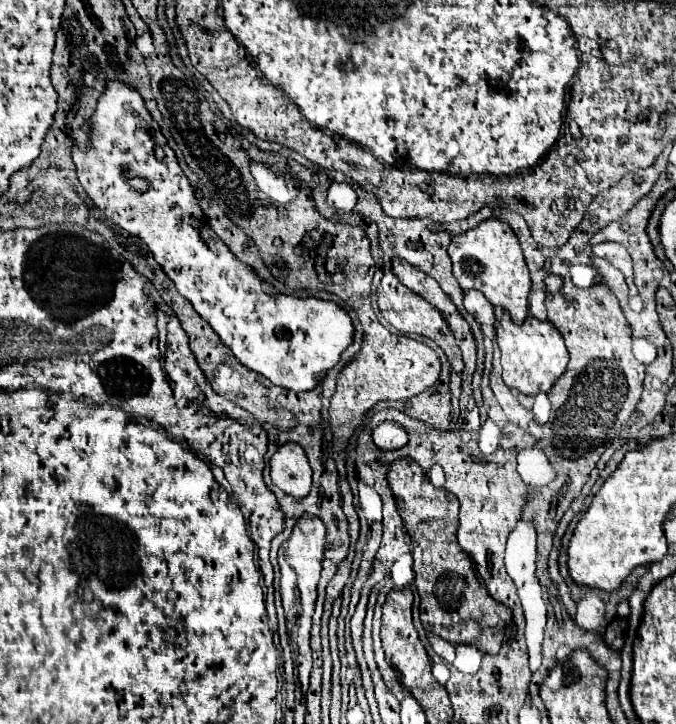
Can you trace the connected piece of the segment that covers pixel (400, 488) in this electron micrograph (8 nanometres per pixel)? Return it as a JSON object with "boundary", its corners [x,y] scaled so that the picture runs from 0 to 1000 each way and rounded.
{"boundary":[[[589,633],[577,641],[574,669],[583,680],[589,707],[609,743],[615,815],[621,820],[621,854],[633,873],[666,890],[695,890],[719,903],[734,903],[749,867],[757,862],[757,843],[725,826],[704,782],[675,749],[678,702],[672,682],[636,669],[627,649],[609,633]]]}

